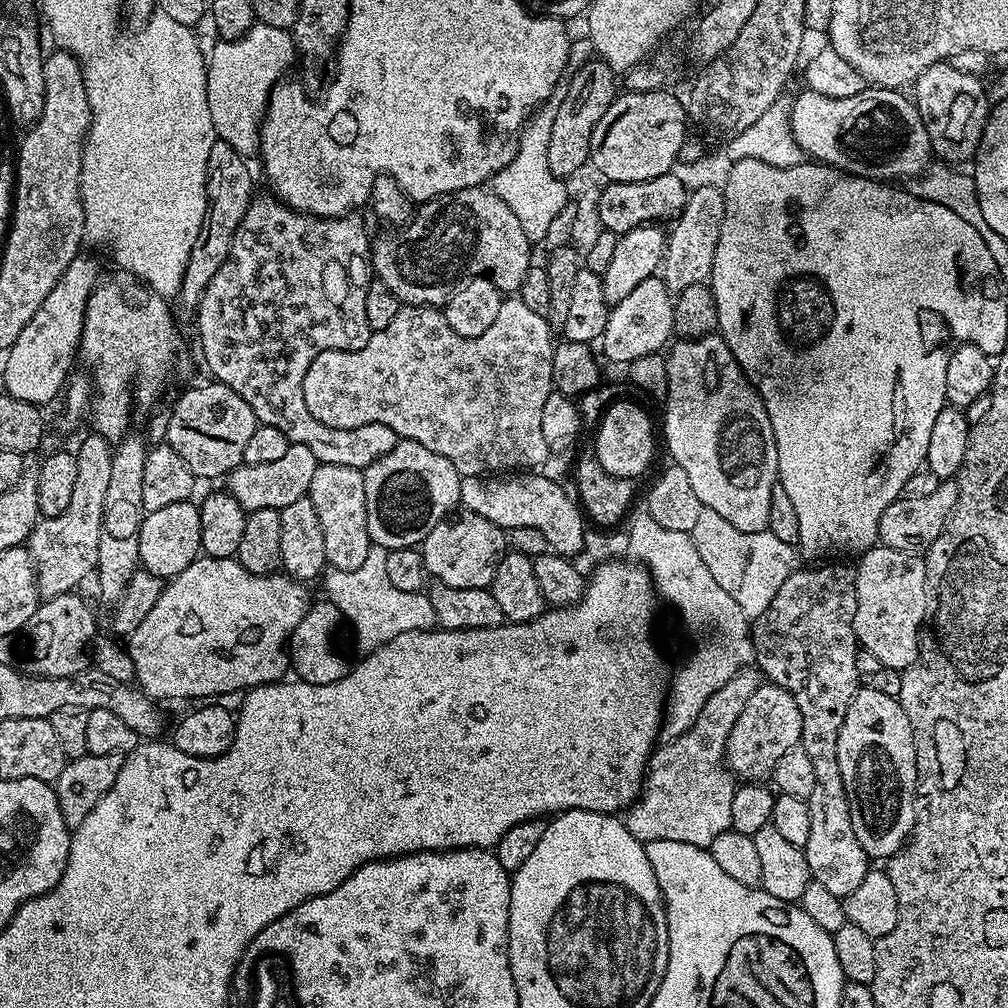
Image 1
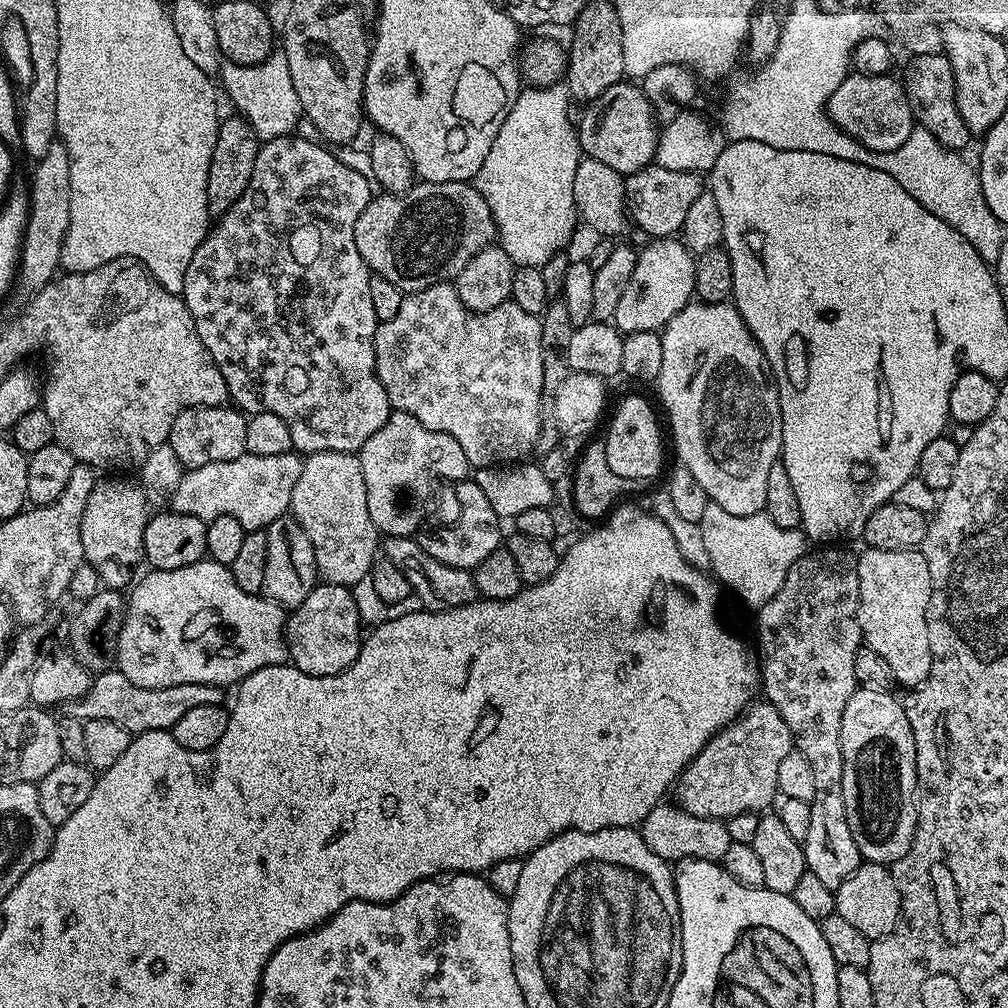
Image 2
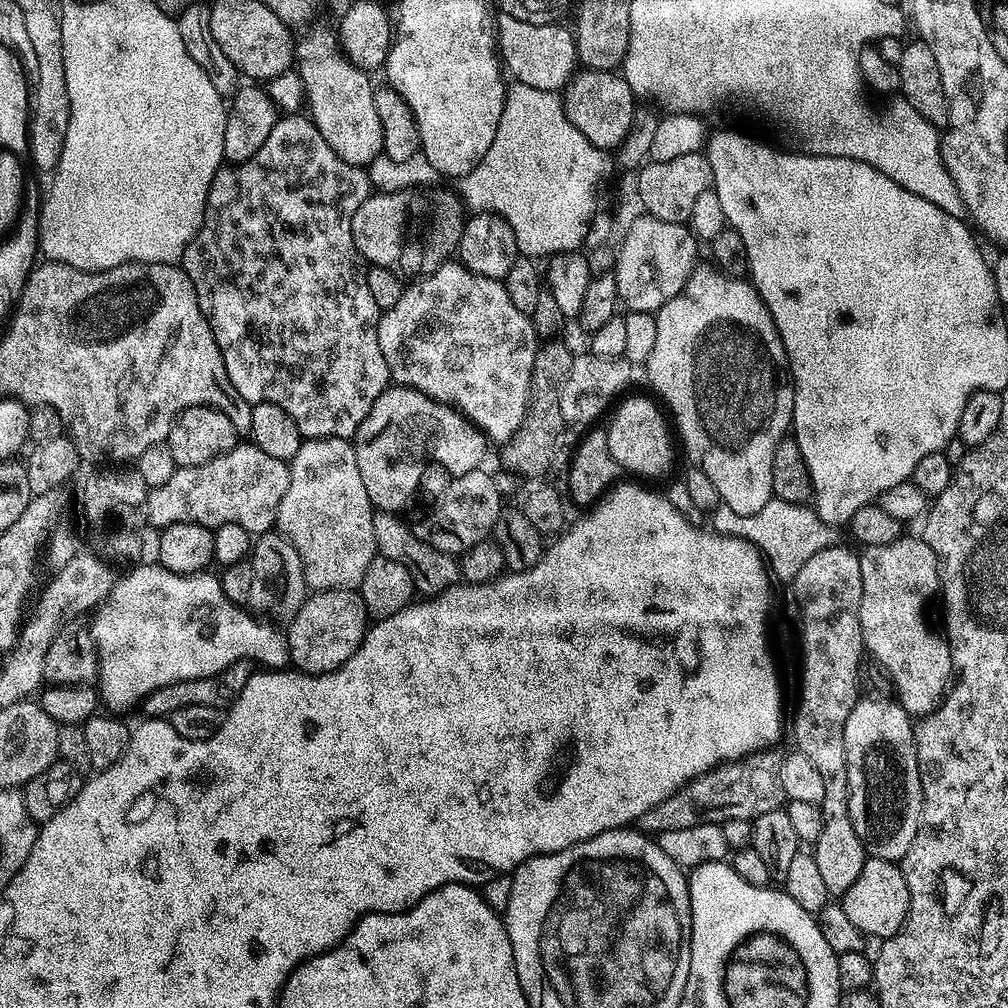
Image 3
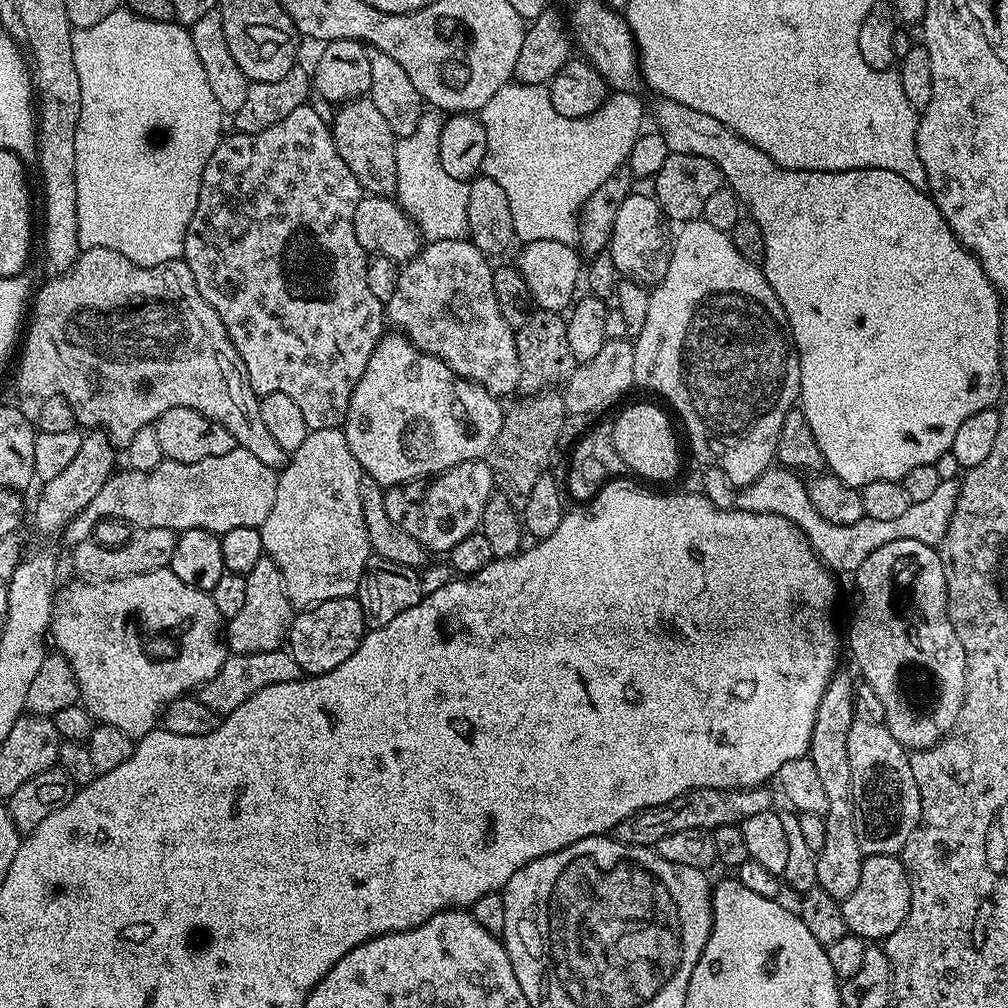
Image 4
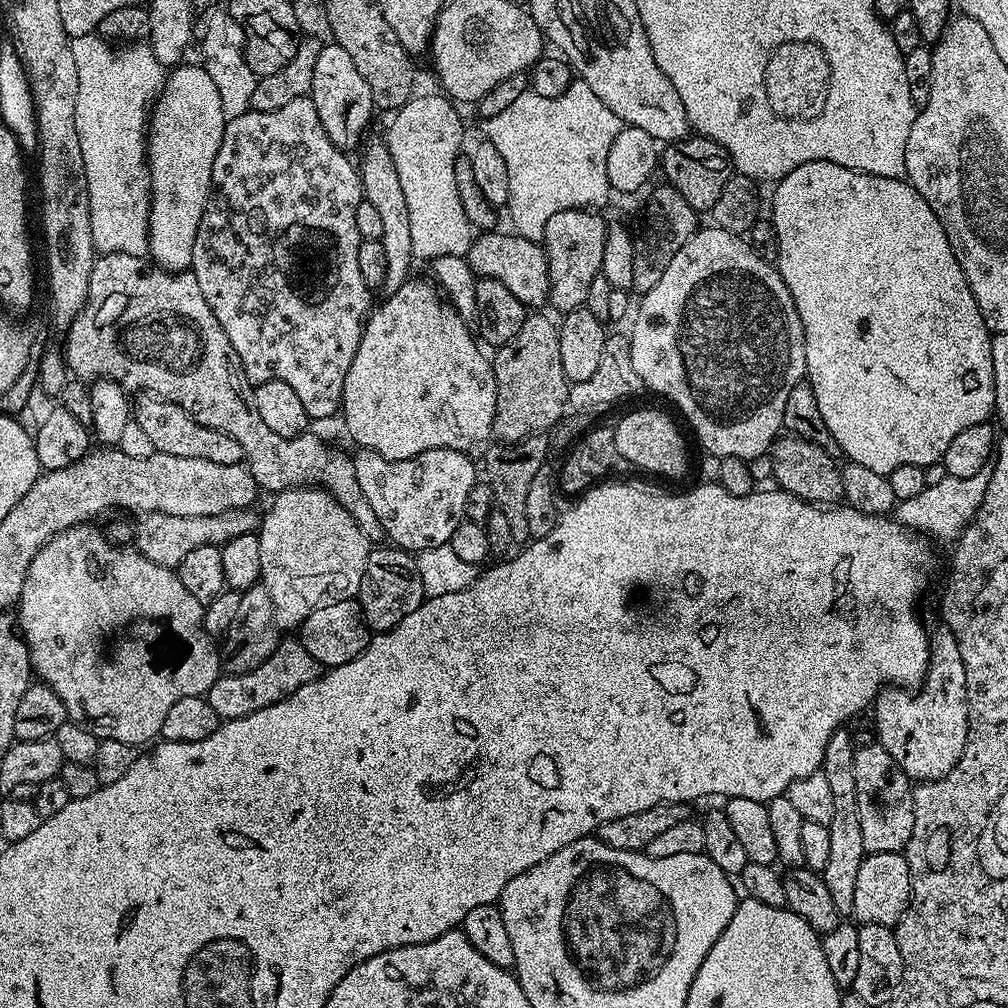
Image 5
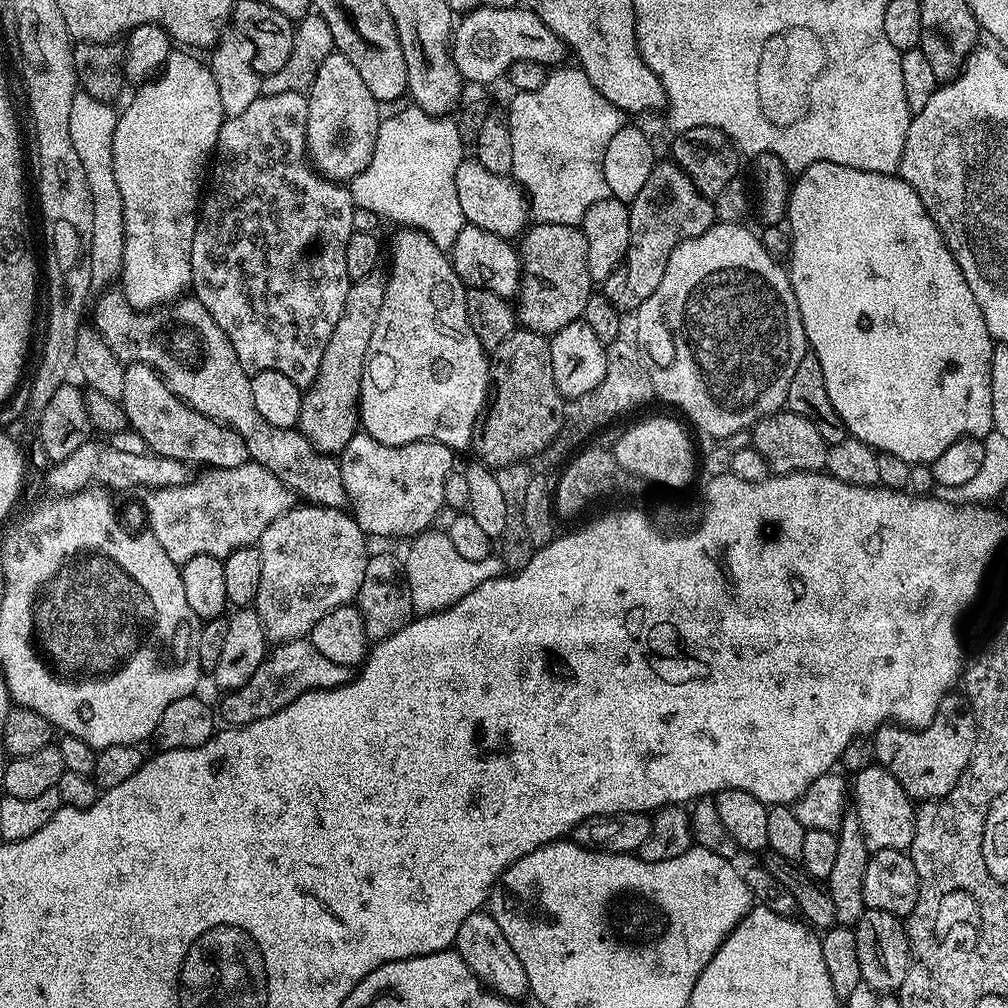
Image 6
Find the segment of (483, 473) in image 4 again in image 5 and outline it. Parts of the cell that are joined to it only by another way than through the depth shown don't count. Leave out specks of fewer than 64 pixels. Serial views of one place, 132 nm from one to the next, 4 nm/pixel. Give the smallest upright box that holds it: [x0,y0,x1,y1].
[352,448,478,554]

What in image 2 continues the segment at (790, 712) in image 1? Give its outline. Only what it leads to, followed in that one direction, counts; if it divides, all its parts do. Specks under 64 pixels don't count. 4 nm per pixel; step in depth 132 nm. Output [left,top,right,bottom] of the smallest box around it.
[674,702,793,822]

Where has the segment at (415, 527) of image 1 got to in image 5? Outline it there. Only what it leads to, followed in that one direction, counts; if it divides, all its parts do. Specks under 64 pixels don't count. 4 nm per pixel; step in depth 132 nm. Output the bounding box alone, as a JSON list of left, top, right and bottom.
[342,278,496,460]

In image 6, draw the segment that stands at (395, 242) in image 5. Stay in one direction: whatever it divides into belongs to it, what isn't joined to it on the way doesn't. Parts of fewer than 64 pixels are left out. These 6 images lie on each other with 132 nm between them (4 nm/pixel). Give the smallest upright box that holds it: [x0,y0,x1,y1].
[298,271,385,454]

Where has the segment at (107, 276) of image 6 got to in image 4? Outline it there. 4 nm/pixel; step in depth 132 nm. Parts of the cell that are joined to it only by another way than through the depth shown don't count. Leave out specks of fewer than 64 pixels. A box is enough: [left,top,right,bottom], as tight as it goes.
[72,6,226,268]

